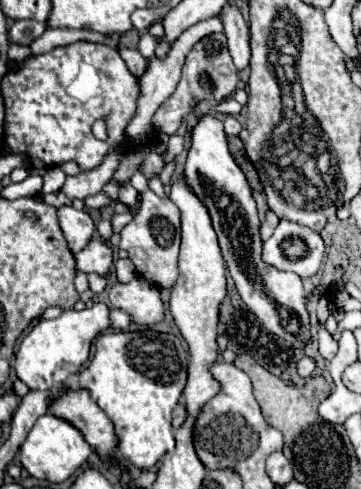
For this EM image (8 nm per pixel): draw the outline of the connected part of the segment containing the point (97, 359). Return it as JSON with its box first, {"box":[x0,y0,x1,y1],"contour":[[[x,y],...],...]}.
{"box":[78,330,188,470],"contour":[[[154,330],[144,332],[106,332],[96,342],[96,352],[86,370],[80,372],[78,386],[88,390],[100,410],[112,420],[118,438],[118,452],[136,468],[150,470],[166,452],[174,448],[172,436],[172,410],[178,404],[186,384],[188,352],[184,342],[174,334],[162,334]]]}

